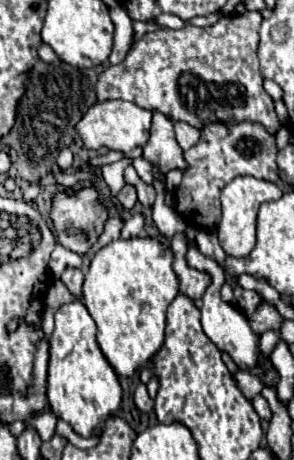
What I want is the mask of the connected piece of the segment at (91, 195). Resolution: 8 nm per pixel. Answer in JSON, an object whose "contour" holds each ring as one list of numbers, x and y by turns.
{"contour":[[95,187,91,189,83,189,79,193,67,193,67,191,59,191,53,199,53,209,51,209,51,219,55,223,55,231,57,231,57,241,71,249,73,253,83,255,101,235,103,225,107,221,107,209,103,207,103,203,99,201,99,191]]}

